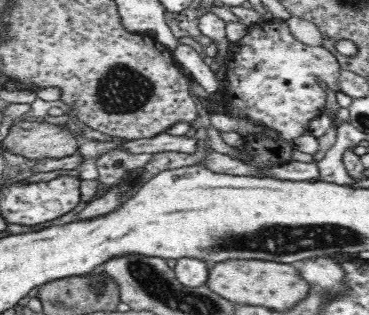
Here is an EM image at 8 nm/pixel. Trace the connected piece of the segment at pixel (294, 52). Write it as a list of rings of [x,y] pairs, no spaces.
[[[277,18],[257,23],[248,28],[247,34],[231,43],[226,60],[227,88],[223,96],[227,105],[231,104],[231,112],[227,111],[229,117],[235,119],[253,119],[255,123],[261,123],[271,130],[279,131],[279,136],[266,136],[266,132],[253,132],[243,137],[243,146],[236,148],[251,156],[249,163],[259,167],[259,171],[265,167],[274,167],[287,161],[291,161],[291,153],[295,148],[293,139],[303,134],[309,134],[308,128],[311,119],[317,118],[325,112],[325,100],[327,92],[341,91],[339,87],[339,74],[342,68],[339,66],[337,57],[323,45],[309,46],[295,38],[289,30],[286,22]]]

